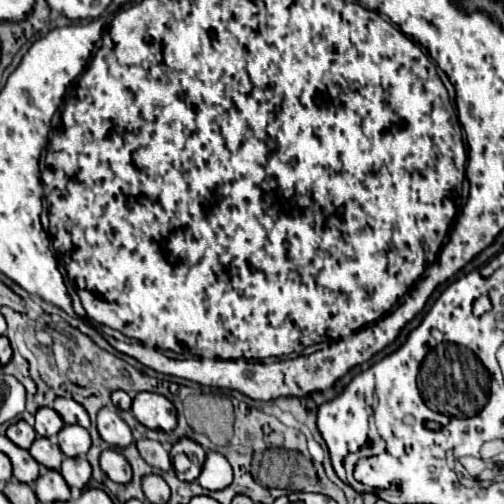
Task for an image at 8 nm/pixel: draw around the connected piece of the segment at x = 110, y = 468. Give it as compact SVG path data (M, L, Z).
M107 448L101 452L101 468L111 480L119 484L127 484L127 480L131 480L131 466L115 448Z

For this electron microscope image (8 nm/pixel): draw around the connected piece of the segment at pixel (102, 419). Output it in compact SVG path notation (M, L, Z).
M103 406L97 412L97 430L101 438L115 448L125 448L127 444L133 442L129 426L121 420L121 416L113 406Z

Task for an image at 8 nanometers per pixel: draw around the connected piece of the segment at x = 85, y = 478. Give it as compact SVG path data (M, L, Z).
M75 456L75 458L63 460L59 472L65 478L65 482L75 488L85 488L91 478L91 466L85 460L85 456Z

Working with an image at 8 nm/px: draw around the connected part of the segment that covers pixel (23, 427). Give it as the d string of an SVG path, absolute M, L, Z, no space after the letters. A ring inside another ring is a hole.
M19 420L7 428L7 438L11 442L15 442L19 448L27 450L27 448L31 448L31 444L35 440L35 430L25 420Z

